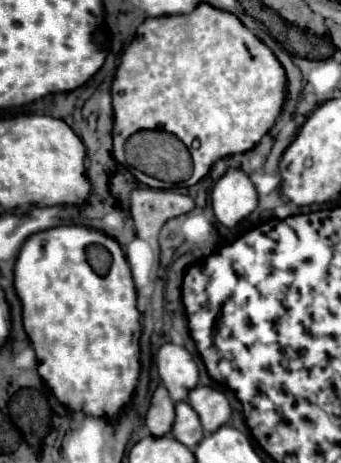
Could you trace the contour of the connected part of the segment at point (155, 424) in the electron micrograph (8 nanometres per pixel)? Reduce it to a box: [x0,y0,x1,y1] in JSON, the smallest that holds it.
[145,385,175,437]

